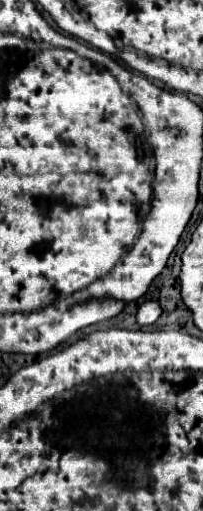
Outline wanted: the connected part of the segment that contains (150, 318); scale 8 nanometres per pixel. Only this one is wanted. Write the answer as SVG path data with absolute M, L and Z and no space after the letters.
M147 300L139 304L137 311L137 323L139 325L151 325L161 316L161 305L157 300Z

